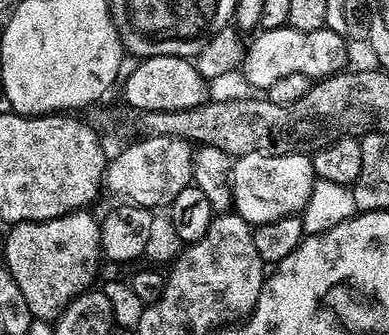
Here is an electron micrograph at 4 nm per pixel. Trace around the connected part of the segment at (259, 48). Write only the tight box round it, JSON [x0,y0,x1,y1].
[241,26,348,90]

